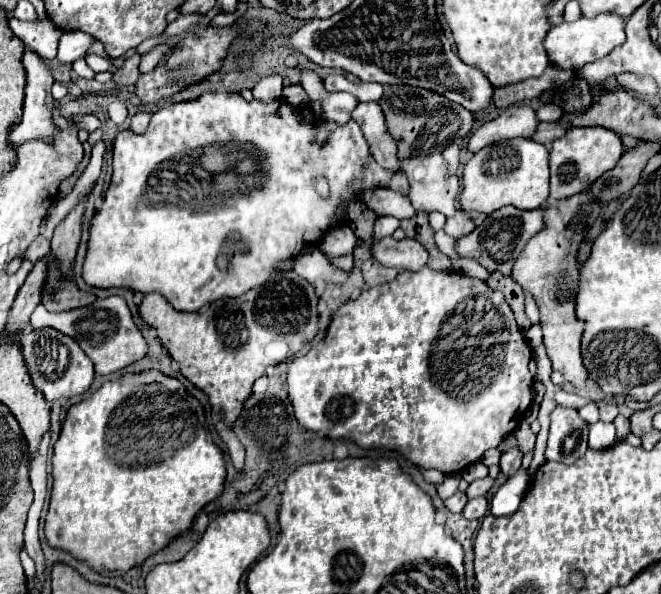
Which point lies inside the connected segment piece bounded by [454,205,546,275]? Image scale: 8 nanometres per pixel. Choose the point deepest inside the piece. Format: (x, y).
(497, 241)

